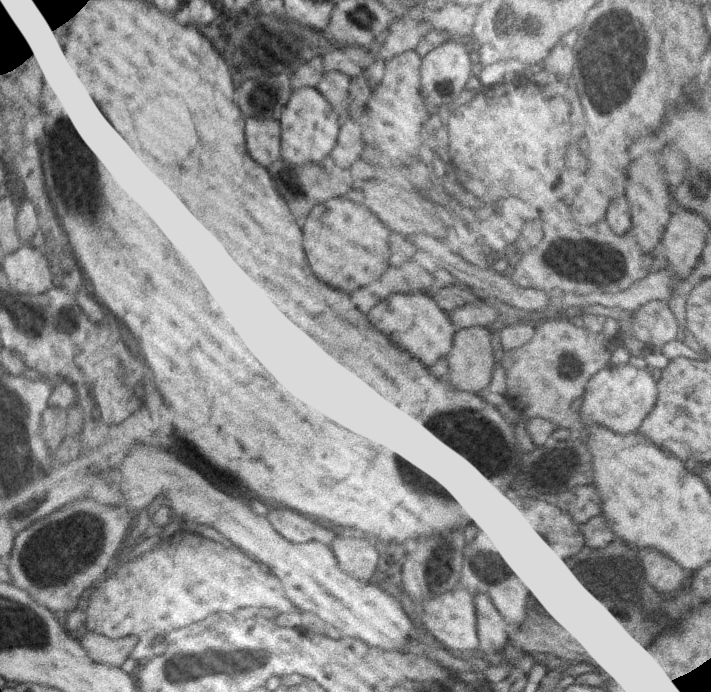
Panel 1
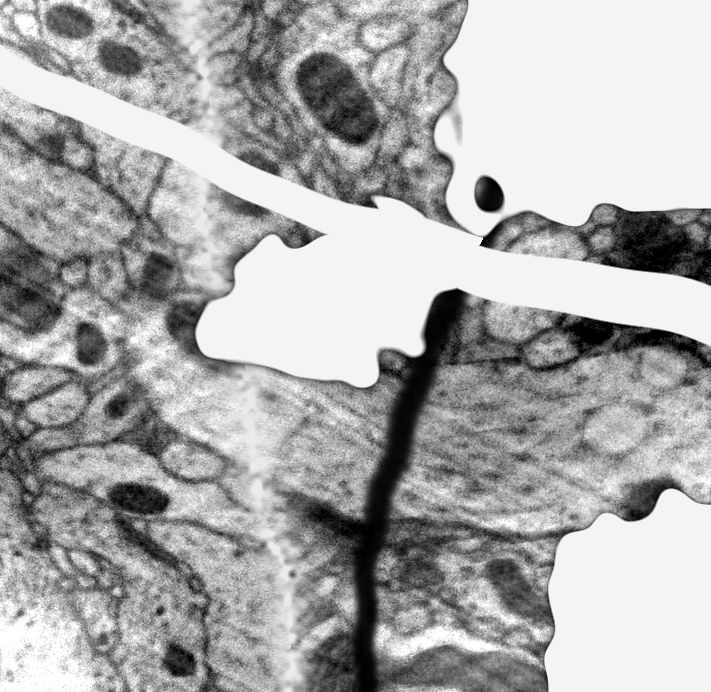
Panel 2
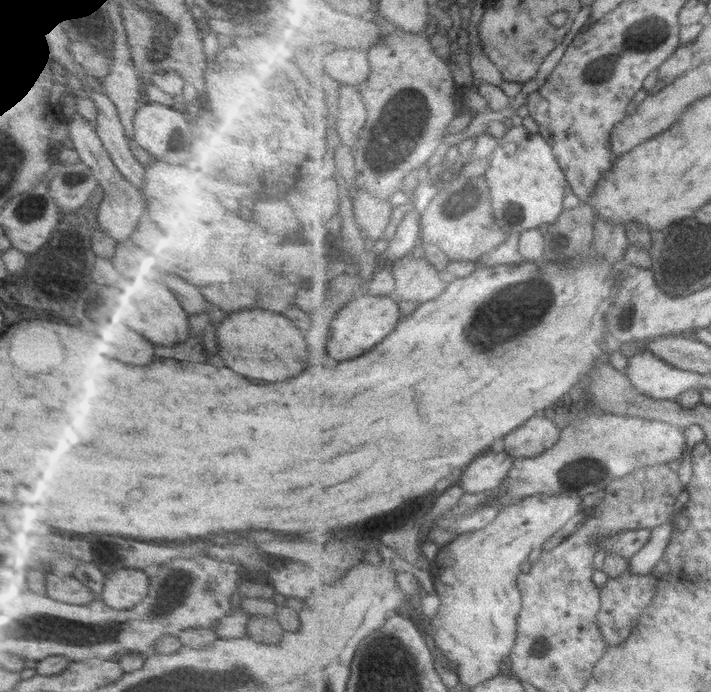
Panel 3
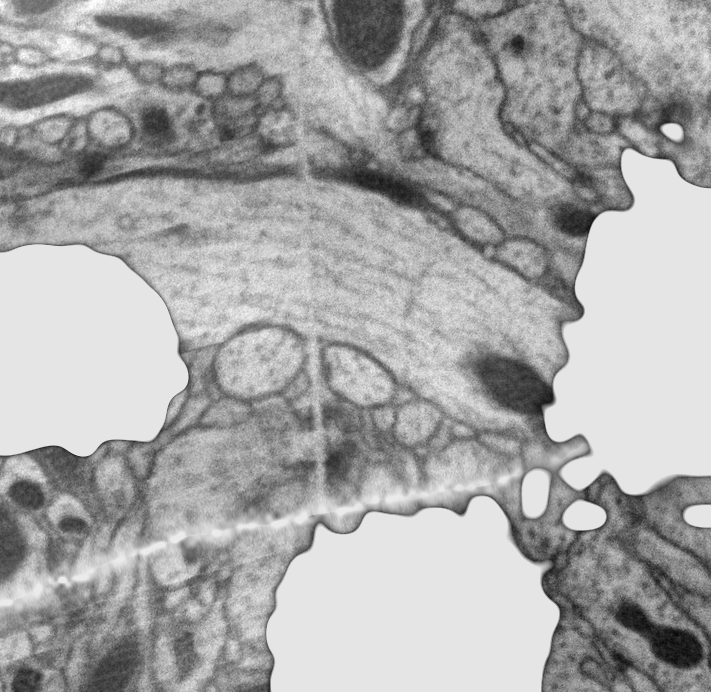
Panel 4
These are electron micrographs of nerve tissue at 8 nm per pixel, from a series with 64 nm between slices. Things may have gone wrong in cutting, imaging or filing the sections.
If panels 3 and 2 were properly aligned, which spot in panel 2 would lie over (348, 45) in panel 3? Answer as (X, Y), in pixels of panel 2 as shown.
(386, 9)

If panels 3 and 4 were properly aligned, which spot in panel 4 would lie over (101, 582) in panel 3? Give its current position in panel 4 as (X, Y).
(85, 136)

